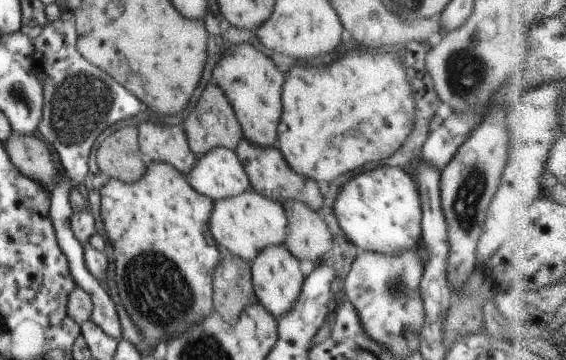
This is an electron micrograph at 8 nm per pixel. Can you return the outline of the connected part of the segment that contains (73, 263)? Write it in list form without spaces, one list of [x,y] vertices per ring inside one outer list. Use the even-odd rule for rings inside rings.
[[[60,18],[47,22],[41,32],[31,40],[34,68],[42,90],[42,113],[36,129],[41,132],[45,142],[49,142],[55,148],[54,160],[61,172],[55,188],[50,192],[47,216],[55,234],[55,244],[67,258],[67,270],[75,286],[87,292],[91,298],[91,314],[88,321],[106,336],[119,340],[121,328],[113,302],[109,299],[104,285],[92,278],[85,269],[82,245],[70,230],[69,216],[72,211],[67,198],[71,188],[82,188],[83,180],[89,170],[87,168],[89,150],[97,140],[97,136],[111,124],[139,114],[141,102],[133,94],[129,94],[123,86],[119,86],[107,73],[79,56],[73,50],[73,46],[67,46],[65,38],[71,42],[71,36],[73,36],[72,20],[65,21]]]

